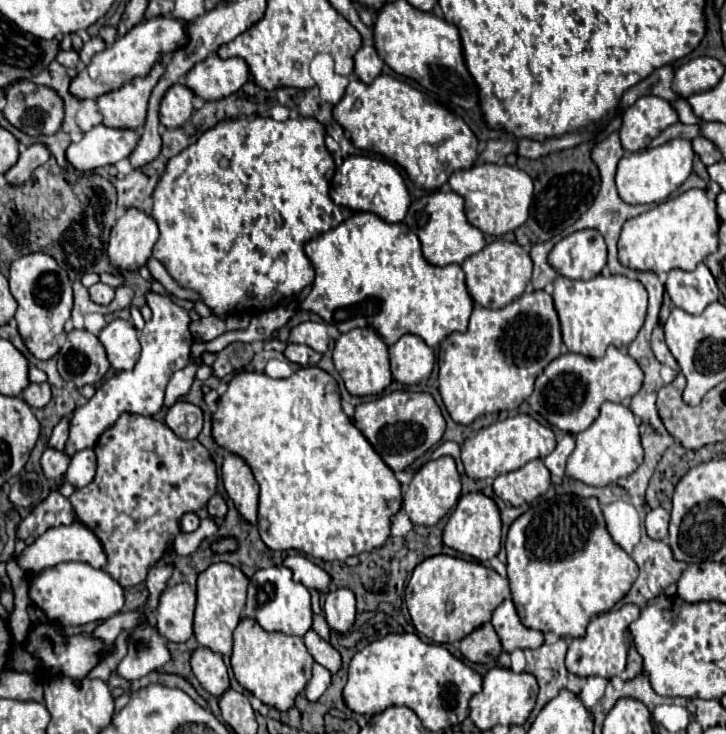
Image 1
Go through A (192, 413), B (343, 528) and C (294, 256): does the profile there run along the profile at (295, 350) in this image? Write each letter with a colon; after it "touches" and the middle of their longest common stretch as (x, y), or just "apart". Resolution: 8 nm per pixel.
A: apart
B: touches (306, 366)
C: apart

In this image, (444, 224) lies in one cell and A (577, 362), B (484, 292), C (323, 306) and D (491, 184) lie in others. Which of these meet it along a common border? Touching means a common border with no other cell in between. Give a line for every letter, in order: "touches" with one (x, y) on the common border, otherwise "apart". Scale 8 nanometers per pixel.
A: apart
B: touches (474, 253)
C: touches (421, 249)
D: touches (465, 215)

